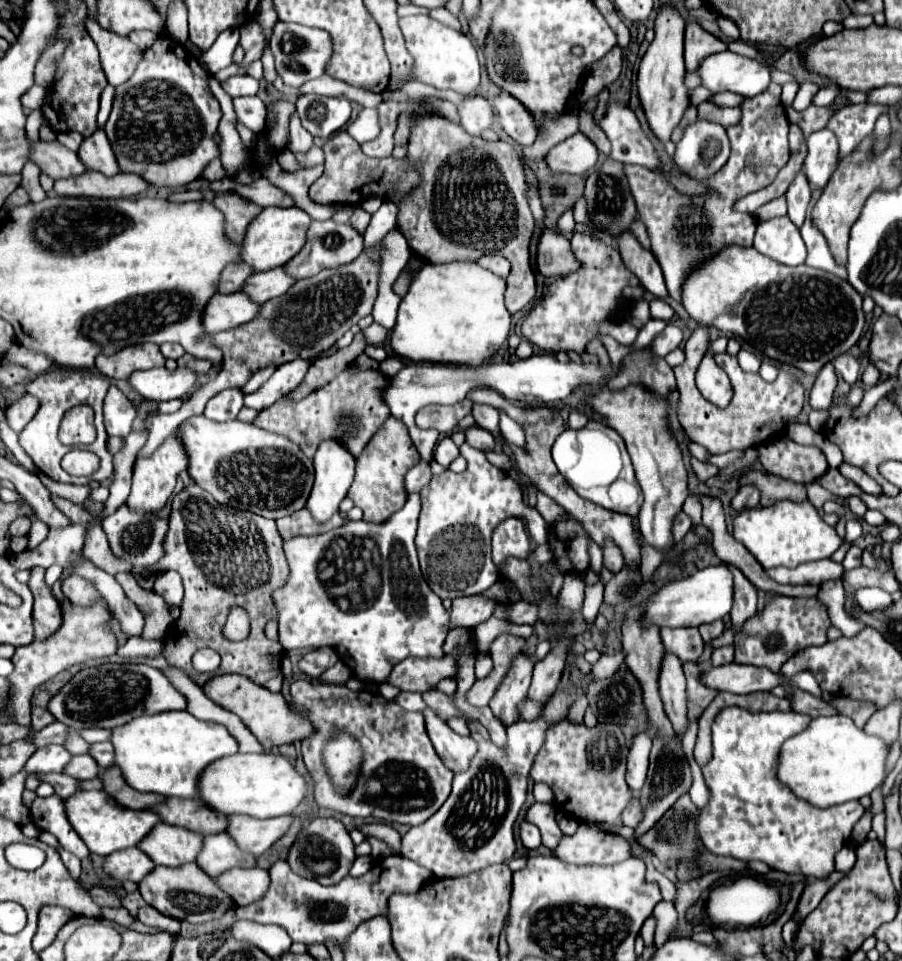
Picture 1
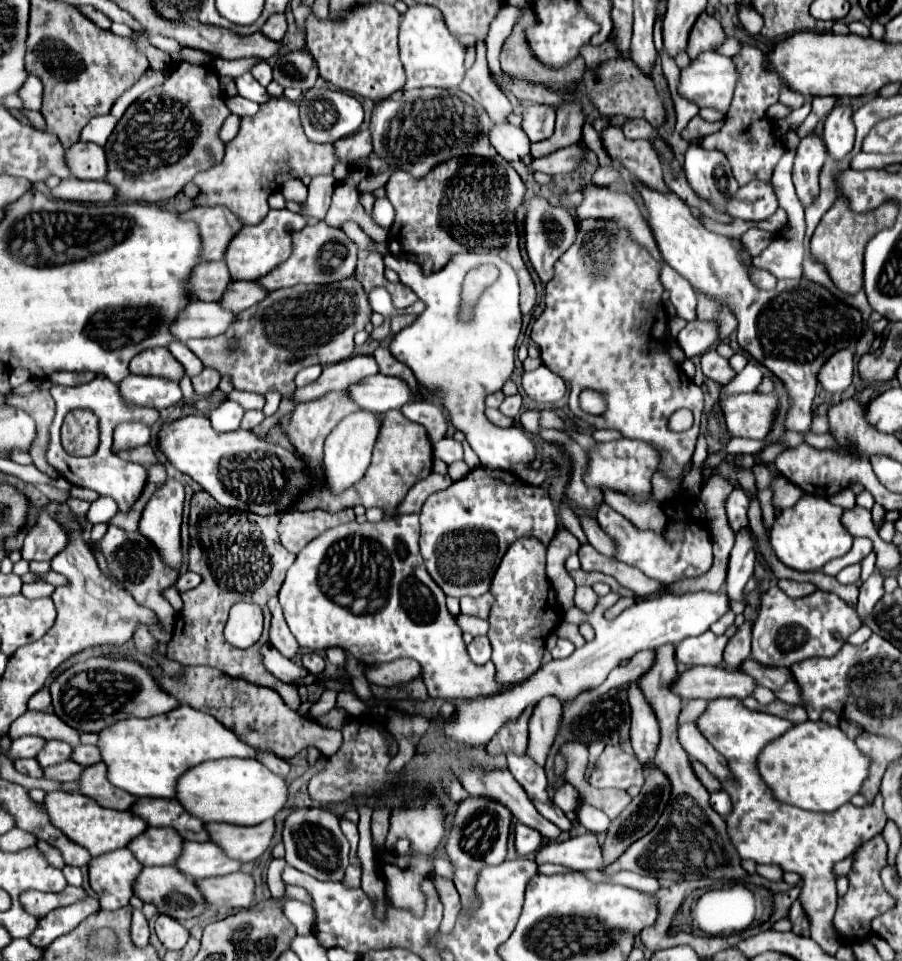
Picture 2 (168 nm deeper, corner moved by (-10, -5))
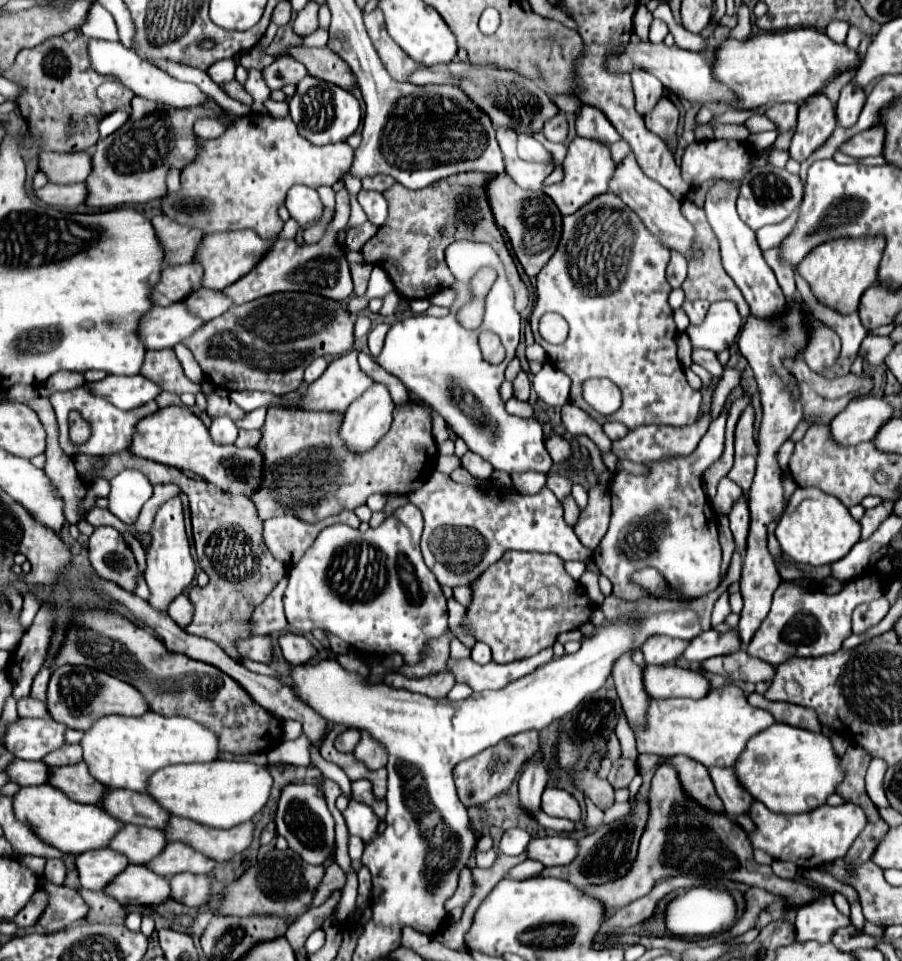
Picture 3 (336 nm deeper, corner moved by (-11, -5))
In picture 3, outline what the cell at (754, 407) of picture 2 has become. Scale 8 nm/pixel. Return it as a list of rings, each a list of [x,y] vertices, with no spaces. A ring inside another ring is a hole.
[[[749,404],[741,412],[737,428],[735,428],[735,464],[727,474],[735,484],[743,488],[743,492],[751,488],[751,482],[755,476],[757,454],[759,454],[757,444],[755,444],[753,422],[755,422],[755,412],[753,412],[753,406]]]

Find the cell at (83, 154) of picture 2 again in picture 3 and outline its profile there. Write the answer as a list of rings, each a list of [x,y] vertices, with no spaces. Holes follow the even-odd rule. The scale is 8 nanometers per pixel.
[[[43,152],[41,154],[41,166],[39,166],[53,184],[75,184],[85,182],[87,176],[93,170],[91,152],[73,152],[73,154],[61,154],[61,152]]]

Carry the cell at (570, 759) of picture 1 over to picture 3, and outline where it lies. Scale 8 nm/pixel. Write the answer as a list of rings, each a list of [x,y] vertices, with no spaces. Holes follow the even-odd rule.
[[[619,758],[613,762],[613,768],[609,772],[609,784],[613,788],[627,788],[629,782],[635,778],[635,774],[637,774],[637,762]]]

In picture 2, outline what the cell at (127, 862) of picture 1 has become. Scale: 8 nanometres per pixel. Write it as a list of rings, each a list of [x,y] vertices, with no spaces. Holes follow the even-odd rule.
[[[114,850],[88,862],[88,878],[102,910],[118,910],[132,898],[132,886],[142,864],[130,850]]]

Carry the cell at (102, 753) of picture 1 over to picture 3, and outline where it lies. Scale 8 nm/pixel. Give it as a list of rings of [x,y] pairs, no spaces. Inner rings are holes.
[[[65,744],[63,748],[49,752],[43,758],[49,766],[69,766],[69,764],[77,764],[83,762],[83,750],[79,744]]]

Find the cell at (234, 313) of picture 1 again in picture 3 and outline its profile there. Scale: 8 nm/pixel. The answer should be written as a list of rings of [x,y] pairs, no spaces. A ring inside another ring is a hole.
[[[177,302],[167,308],[155,306],[141,320],[139,336],[149,350],[173,348],[175,344],[189,338],[189,334],[195,334],[197,328],[201,328],[203,324],[205,322],[201,322],[197,314],[189,312],[189,308],[183,302]]]

